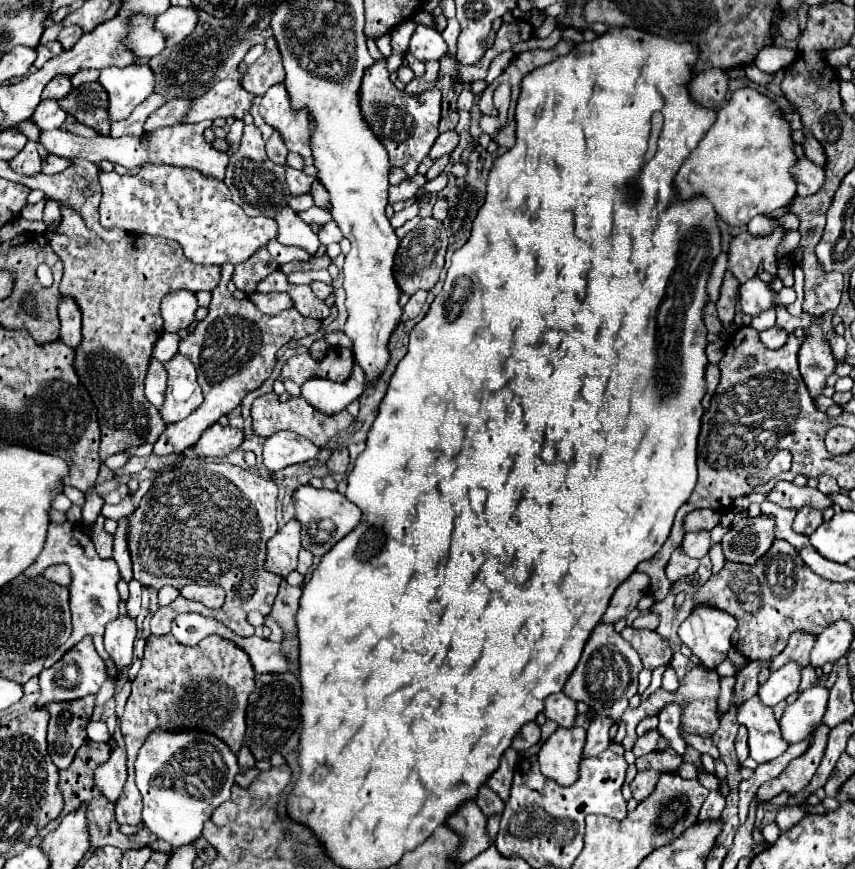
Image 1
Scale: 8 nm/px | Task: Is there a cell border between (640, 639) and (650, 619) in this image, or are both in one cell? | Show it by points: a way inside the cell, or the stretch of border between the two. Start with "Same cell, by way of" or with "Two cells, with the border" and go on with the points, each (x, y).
Two cells, with the border (632, 627), (638, 630), (650, 629), (656, 631)

